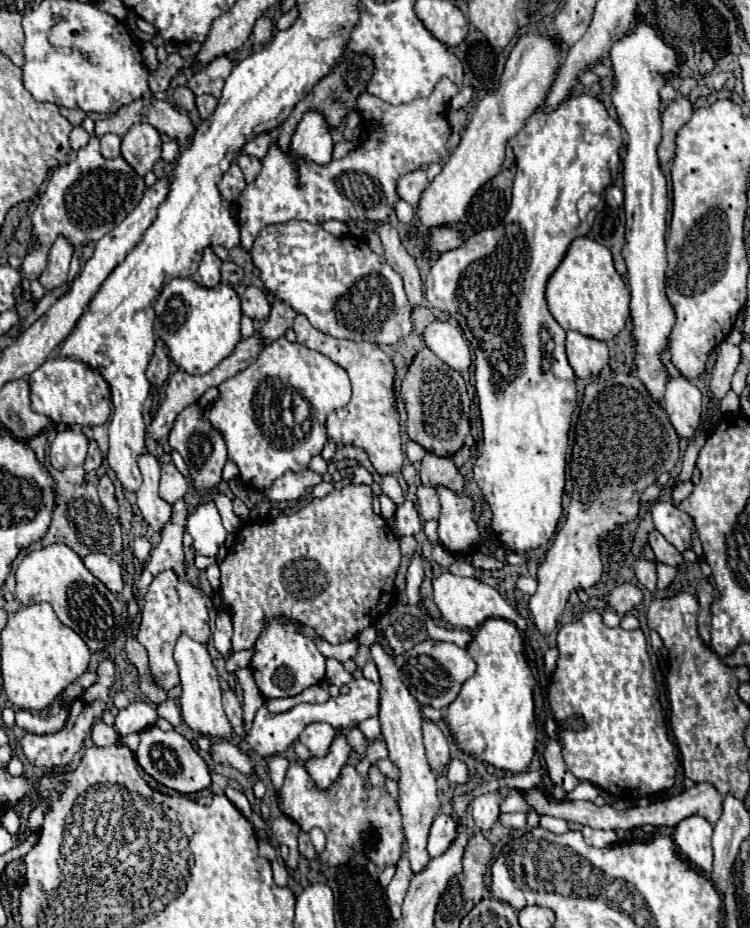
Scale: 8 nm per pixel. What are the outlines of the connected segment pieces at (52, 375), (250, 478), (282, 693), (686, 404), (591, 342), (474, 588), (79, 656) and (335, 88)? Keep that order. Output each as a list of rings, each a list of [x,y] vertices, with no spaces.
[[[71,358],[47,360],[33,374],[29,374],[29,386],[31,386],[31,408],[37,414],[47,416],[55,424],[95,426],[105,424],[109,420],[111,402],[107,382],[99,376],[99,372],[87,368],[81,360]]]
[[[279,338],[271,346],[265,346],[249,368],[219,386],[219,396],[205,416],[215,424],[215,428],[219,428],[219,432],[223,432],[229,448],[229,460],[239,466],[241,480],[245,478],[251,488],[265,488],[287,470],[305,470],[309,460],[321,454],[323,446],[327,444],[327,414],[335,410],[335,406],[345,406],[349,398],[351,384],[343,368],[307,346]]]
[[[283,616],[265,618],[265,628],[253,646],[253,658],[249,662],[255,684],[265,700],[297,696],[305,688],[321,684],[325,678],[325,656],[311,638],[299,632],[299,626],[299,622],[289,622]]]
[[[669,376],[665,388],[665,410],[671,418],[673,428],[683,438],[693,438],[701,420],[701,390],[683,376]]]
[[[567,332],[567,358],[579,378],[597,376],[607,364],[607,344],[581,332]]]
[[[443,572],[441,576],[437,576],[433,580],[433,600],[435,600],[437,608],[441,610],[443,618],[451,626],[457,626],[457,628],[477,630],[487,618],[503,618],[513,624],[521,622],[521,630],[529,628],[529,622],[505,598],[501,598],[501,594],[493,586],[489,586],[477,578],[463,578],[463,576],[455,576],[451,572]]]
[[[49,604],[23,606],[9,616],[1,634],[1,674],[9,702],[31,712],[47,710],[53,698],[87,672],[89,658],[87,644],[59,622]]]
[[[347,54],[345,60],[343,60],[335,70],[331,70],[323,80],[319,80],[319,84],[315,84],[315,88],[311,90],[311,96],[305,96],[305,98],[293,108],[291,116],[289,116],[289,118],[283,122],[283,126],[279,128],[279,136],[277,136],[279,148],[281,148],[285,154],[289,152],[291,136],[293,136],[297,124],[301,122],[301,118],[303,118],[309,110],[321,112],[327,124],[339,126],[341,120],[343,120],[343,116],[347,114],[347,110],[355,106],[357,96],[365,90],[365,84],[367,84],[367,80],[369,80],[369,76],[371,76],[371,58],[369,58],[369,56],[359,56],[359,54]]]

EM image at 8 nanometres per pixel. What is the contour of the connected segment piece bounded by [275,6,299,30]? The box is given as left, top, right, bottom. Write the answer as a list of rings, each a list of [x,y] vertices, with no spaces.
[[[295,6],[295,8],[291,8],[289,12],[285,12],[285,14],[277,20],[275,28],[277,28],[277,30],[289,30],[289,28],[295,24],[297,18],[299,18],[299,8]]]

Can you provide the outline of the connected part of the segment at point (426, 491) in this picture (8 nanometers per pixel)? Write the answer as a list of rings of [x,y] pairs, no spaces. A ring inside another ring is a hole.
[[[417,488],[419,498],[419,514],[423,520],[437,520],[439,518],[439,496],[435,488]]]

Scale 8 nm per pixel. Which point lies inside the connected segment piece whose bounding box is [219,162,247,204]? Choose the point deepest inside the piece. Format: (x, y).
(232, 184)

